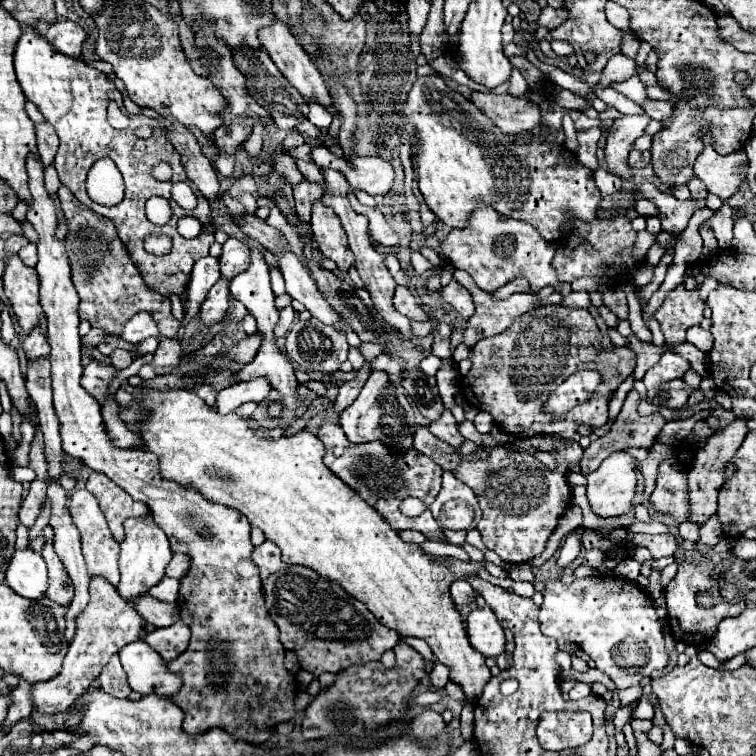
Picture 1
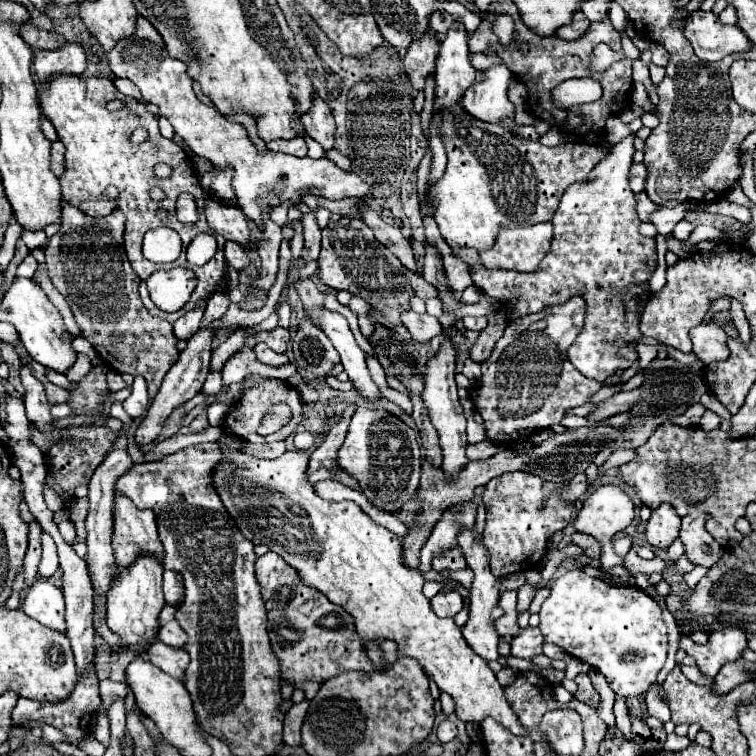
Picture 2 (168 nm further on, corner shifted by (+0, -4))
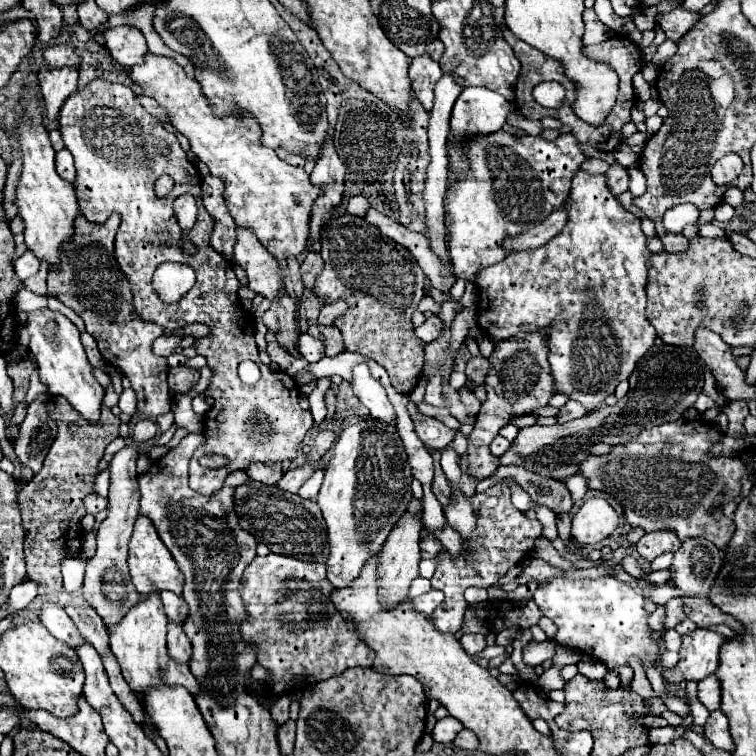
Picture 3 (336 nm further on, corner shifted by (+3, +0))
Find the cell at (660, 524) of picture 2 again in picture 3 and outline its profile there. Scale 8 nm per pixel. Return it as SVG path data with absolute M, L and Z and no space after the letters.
M651 531L645 533L641 537L641 541L637 543L637 553L641 555L643 561L651 563L655 557L663 555L663 553L675 553L679 549L679 539L673 531Z

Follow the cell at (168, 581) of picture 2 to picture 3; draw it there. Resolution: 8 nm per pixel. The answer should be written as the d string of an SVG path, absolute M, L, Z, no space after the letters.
M161 591L161 603L165 607L165 613L167 613L169 621L181 625L187 619L189 609L187 609L187 603L179 595L175 595L171 591Z

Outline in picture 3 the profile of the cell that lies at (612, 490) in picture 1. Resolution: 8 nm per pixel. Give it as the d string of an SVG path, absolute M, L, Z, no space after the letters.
M601 497L587 499L573 517L571 535L581 545L591 545L607 539L619 523L615 509Z

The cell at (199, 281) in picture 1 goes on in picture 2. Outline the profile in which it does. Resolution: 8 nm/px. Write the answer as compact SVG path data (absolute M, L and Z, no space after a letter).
M200 299L198 305L190 311L186 311L176 323L174 323L174 335L178 339L188 339L194 331L198 331L202 315L204 315L204 307L206 307L206 299Z

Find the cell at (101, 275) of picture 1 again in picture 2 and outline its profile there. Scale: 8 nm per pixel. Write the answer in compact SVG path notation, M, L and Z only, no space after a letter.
M64 203L60 227L62 239L54 235L50 245L44 249L44 255L50 279L70 303L80 335L98 349L98 357L110 369L142 375L148 383L148 395L154 399L164 375L178 361L178 341L174 337L172 323L150 315L142 305L138 295L140 279L130 267L122 235L122 211L112 211L110 219L94 219Z

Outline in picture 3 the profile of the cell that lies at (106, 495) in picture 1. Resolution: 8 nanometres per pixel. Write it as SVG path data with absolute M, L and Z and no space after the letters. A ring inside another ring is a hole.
M137 517L135 531L129 541L129 573L135 589L141 595L149 595L151 591L173 591L175 595L181 595L183 591L183 573L179 571L175 559L171 559L171 553L167 547L163 547L163 541L159 539L155 527L145 517ZM157 583L157 585L155 585Z

